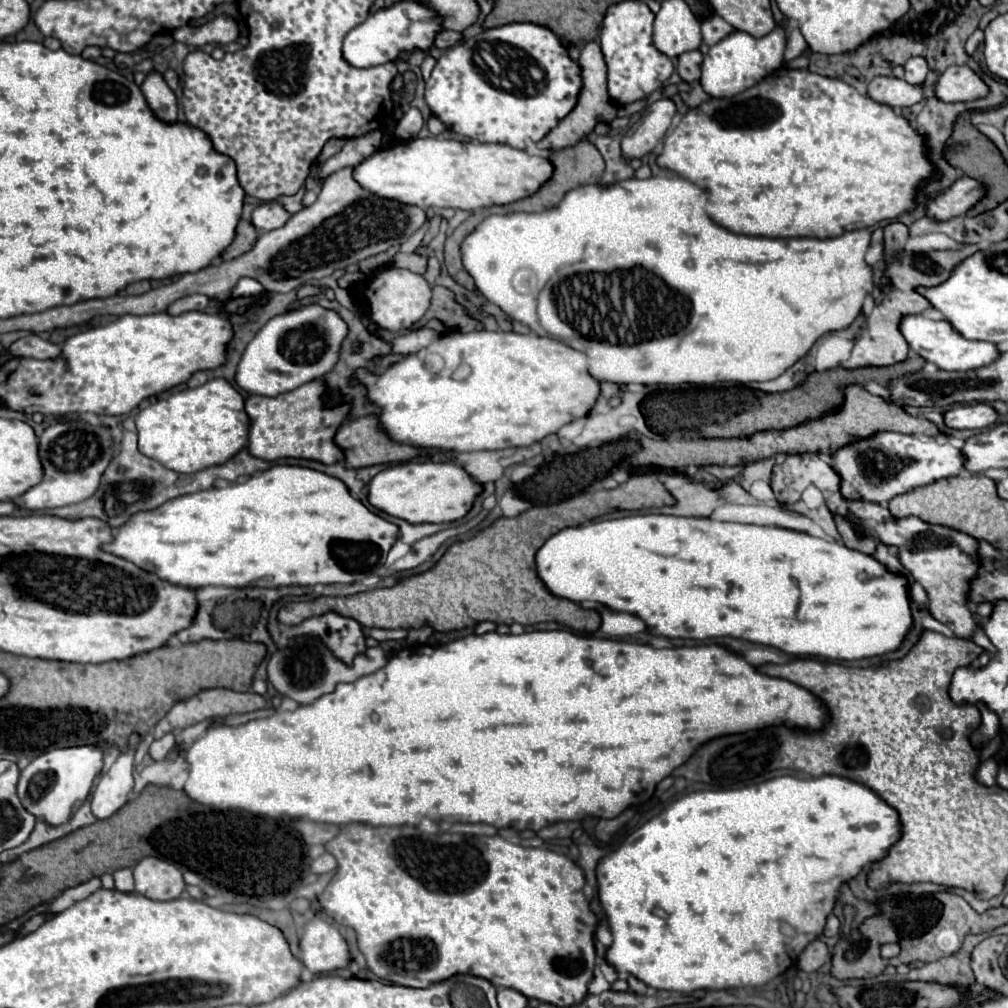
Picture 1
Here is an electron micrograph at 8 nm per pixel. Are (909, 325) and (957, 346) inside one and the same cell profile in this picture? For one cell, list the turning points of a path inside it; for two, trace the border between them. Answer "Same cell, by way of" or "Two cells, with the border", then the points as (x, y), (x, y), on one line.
Same cell, by way of (917, 334)

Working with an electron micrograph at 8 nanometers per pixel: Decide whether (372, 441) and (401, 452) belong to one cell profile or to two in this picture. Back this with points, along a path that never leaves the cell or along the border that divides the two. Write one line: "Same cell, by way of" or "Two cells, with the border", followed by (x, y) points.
Same cell, by way of (385, 446)

